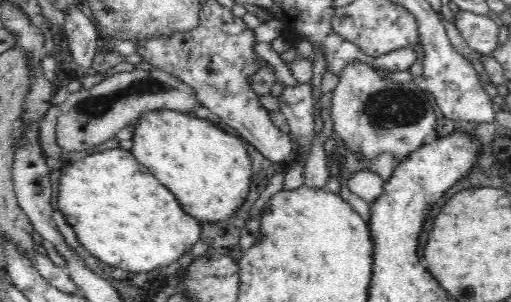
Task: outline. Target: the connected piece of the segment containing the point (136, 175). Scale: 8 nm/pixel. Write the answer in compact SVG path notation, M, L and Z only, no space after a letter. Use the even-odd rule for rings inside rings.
M119 147L90 154L78 162L68 164L59 179L59 211L74 229L79 244L106 264L121 267L128 272L150 272L176 262L188 248L192 248L192 244L200 240L200 222L182 210L176 196L172 196L172 192L168 192L168 188L164 188L152 176L152 172L148 172L148 168L136 161L131 150Z

